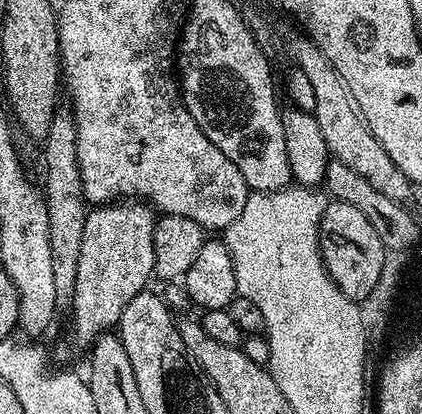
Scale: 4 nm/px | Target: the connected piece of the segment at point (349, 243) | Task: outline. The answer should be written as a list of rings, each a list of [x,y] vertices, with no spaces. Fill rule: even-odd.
[[[333,199],[326,204],[321,220],[321,258],[325,270],[331,275],[335,287],[343,291],[351,300],[360,303],[368,296],[375,283],[380,281],[381,272],[387,256],[384,243],[375,235],[375,227],[363,215],[351,207],[351,203]]]

